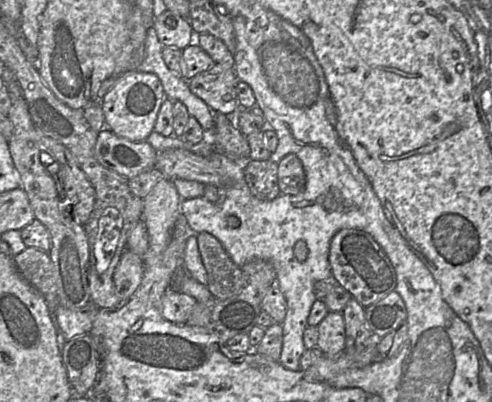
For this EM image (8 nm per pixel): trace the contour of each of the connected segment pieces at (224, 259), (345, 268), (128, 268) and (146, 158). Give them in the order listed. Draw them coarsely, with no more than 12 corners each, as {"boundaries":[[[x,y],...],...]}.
{"boundaries":[[[207,232],[197,244],[207,289],[219,300],[238,295],[242,270]],[[363,230],[330,242],[335,282],[364,308],[396,288],[390,259]],[[126,249],[113,276],[126,303],[141,284],[142,257]],[[106,126],[97,161],[126,179],[154,168],[157,151]]]}

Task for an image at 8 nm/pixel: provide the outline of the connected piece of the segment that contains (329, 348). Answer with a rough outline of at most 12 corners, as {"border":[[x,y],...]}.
{"border":[[329,312],[318,327],[316,347],[337,356],[345,350],[345,321]]}

